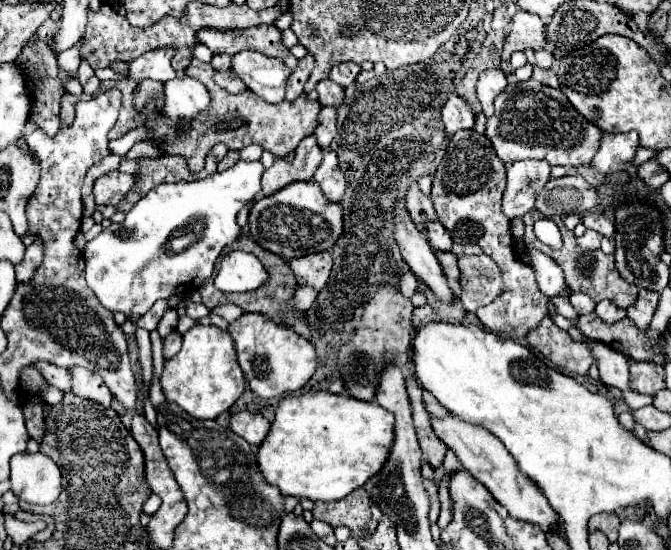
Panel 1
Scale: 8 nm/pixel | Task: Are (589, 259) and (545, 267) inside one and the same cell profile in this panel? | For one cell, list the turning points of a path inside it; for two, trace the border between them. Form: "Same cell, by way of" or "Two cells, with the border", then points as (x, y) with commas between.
Two cells, with the border (527, 248), (532, 247), (552, 258), (564, 271), (567, 289), (571, 291)

